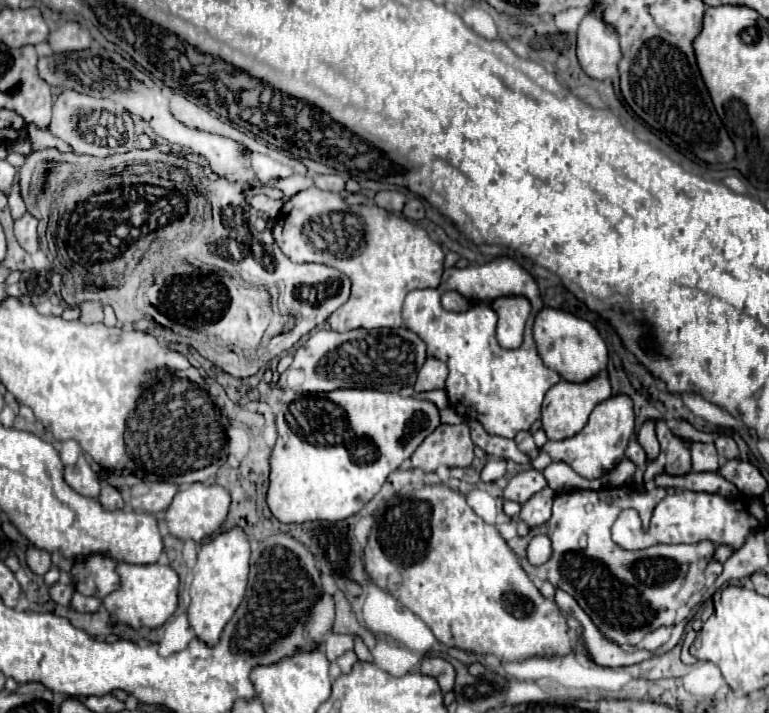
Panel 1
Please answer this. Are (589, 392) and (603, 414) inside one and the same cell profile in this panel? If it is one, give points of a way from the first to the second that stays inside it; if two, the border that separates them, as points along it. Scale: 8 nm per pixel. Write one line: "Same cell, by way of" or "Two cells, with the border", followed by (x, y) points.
Two cells, with the border (549, 440), (566, 440), (581, 432), (587, 425), (591, 412), (601, 402), (605, 402), (605, 400), (612, 397), (612, 395)

